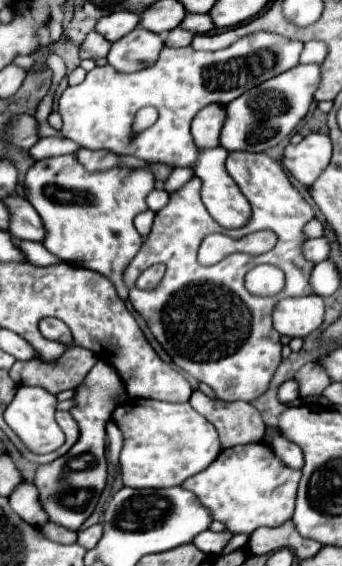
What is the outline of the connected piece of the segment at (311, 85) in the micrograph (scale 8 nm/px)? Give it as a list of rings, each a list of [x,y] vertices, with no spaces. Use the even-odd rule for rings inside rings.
[[[296,65],[258,87],[252,87],[226,105],[226,123],[220,133],[220,145],[228,151],[266,151],[286,139],[298,121],[308,113],[312,95],[318,87],[320,65]]]

